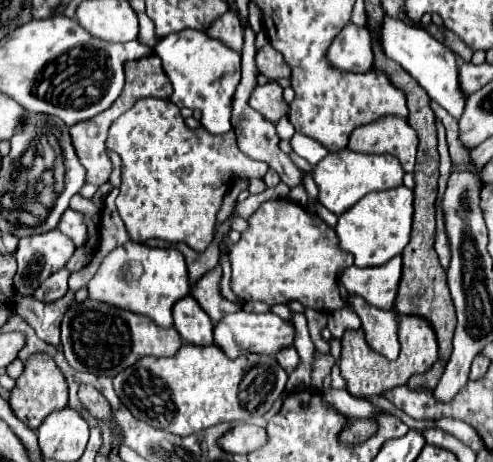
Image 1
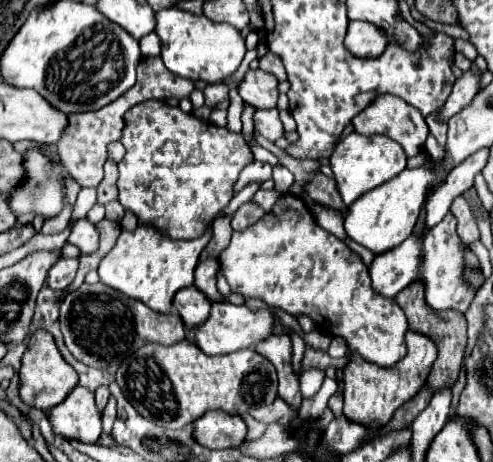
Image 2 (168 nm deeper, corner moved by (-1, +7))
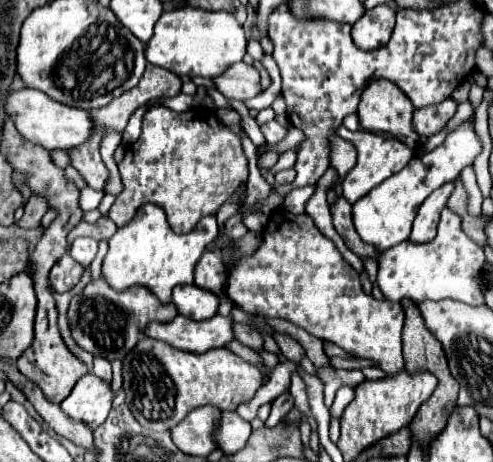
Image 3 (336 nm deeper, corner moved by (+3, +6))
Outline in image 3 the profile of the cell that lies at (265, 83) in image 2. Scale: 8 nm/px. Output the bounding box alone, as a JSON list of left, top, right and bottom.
[213,61,263,101]

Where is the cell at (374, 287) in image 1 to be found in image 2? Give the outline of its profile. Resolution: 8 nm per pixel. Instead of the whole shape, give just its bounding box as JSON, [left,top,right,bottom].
[369,212,475,314]

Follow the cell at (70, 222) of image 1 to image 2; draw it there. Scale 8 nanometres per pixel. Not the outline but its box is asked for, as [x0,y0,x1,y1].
[69,218,99,256]

